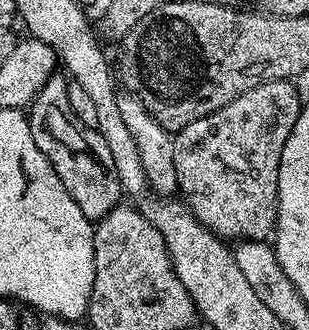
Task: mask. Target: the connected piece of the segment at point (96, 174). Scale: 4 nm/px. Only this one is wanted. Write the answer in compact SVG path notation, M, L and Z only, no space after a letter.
M61 77L49 78L28 107L32 140L36 140L36 148L44 152L56 176L60 176L60 184L68 188L68 196L80 204L80 212L97 220L108 216L108 212L123 201L124 191L118 182L118 173L114 171L108 144L97 130L84 128L84 124L76 120L76 112L68 105L70 82Z

